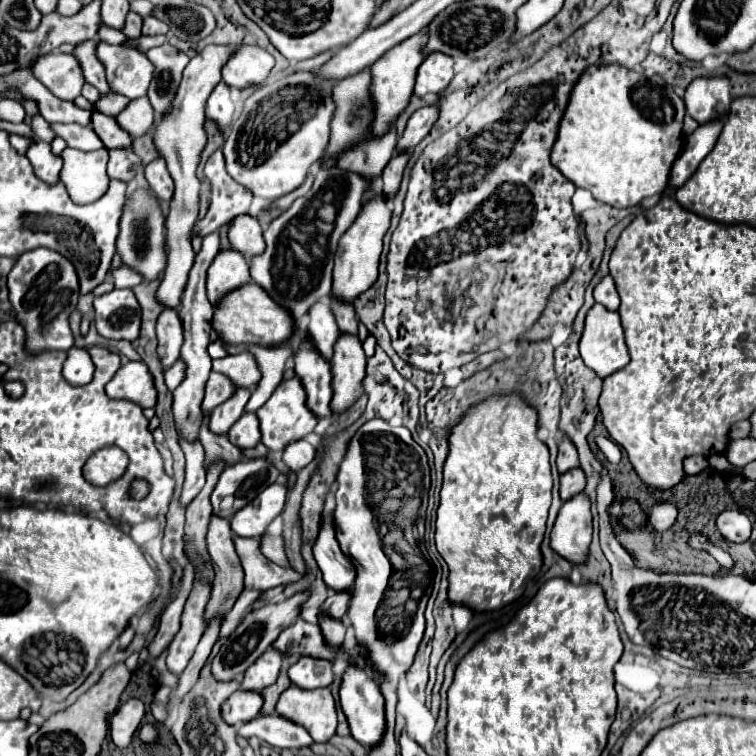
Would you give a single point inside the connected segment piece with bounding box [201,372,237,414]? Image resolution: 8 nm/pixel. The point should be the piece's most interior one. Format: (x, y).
(219, 388)

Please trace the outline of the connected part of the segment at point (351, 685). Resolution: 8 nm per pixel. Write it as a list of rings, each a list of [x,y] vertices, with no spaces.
[[[349,662],[343,674],[343,682],[339,688],[341,708],[349,720],[351,734],[355,740],[373,746],[373,742],[381,740],[381,730],[385,730],[385,700],[381,698],[381,690],[377,690],[377,682],[369,678],[369,674],[359,666],[359,662]]]

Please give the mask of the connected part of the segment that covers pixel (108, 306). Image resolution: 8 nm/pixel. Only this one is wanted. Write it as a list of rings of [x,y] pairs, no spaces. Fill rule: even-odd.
[[[111,290],[109,294],[97,296],[95,302],[95,326],[103,338],[129,340],[139,336],[141,308],[131,290]]]

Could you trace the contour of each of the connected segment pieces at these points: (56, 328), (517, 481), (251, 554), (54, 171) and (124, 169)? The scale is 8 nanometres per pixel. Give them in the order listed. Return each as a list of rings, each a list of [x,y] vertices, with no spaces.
[[[47,248],[25,252],[23,256],[19,256],[13,270],[9,272],[7,288],[9,288],[9,302],[13,304],[13,312],[27,330],[27,338],[29,338],[27,348],[31,352],[69,350],[73,346],[73,336],[67,318],[77,306],[79,280],[73,264],[67,258]]]
[[[517,394],[489,398],[473,406],[449,438],[449,456],[443,470],[441,504],[437,508],[437,552],[449,566],[447,600],[475,612],[499,610],[523,594],[523,584],[541,568],[541,540],[551,506],[549,450],[537,438],[537,414]]]
[[[233,538],[235,550],[241,558],[241,566],[245,570],[245,588],[269,590],[279,584],[298,581],[302,575],[290,568],[281,568],[277,564],[269,564],[259,550],[259,542],[251,542],[249,538]]]
[[[33,142],[33,144],[27,148],[25,156],[29,158],[29,162],[33,164],[35,174],[37,174],[43,182],[49,182],[49,184],[57,182],[63,160],[51,152],[51,146],[49,146],[47,142]]]
[[[109,150],[109,162],[107,162],[109,178],[129,182],[141,168],[143,168],[141,160],[139,156],[133,154],[133,150]]]

